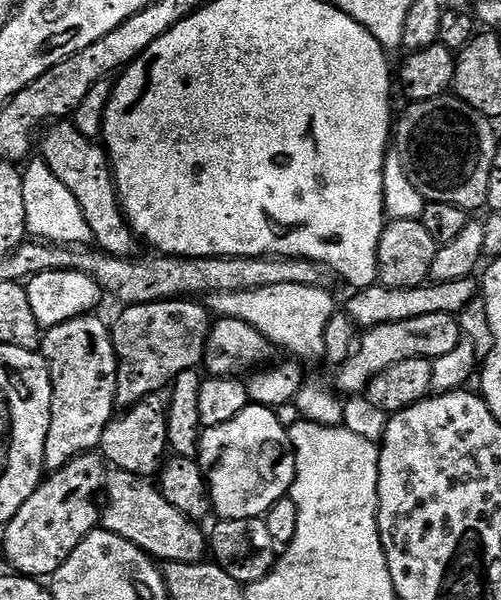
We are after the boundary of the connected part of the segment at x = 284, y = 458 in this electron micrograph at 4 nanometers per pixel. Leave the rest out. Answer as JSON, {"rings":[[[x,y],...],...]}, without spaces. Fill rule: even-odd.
{"rings":[[[248,404],[233,420],[206,427],[201,462],[209,468],[214,513],[228,522],[270,515],[295,485],[295,448],[284,419],[270,406]]]}

